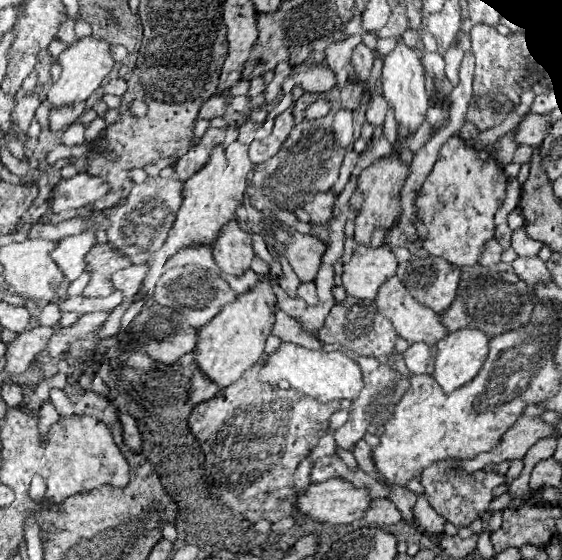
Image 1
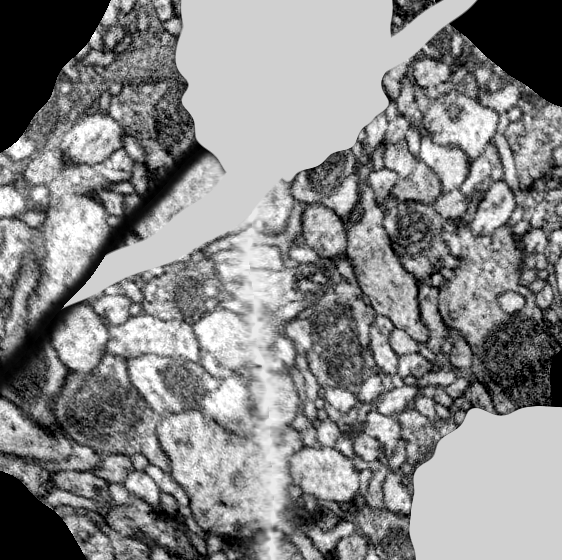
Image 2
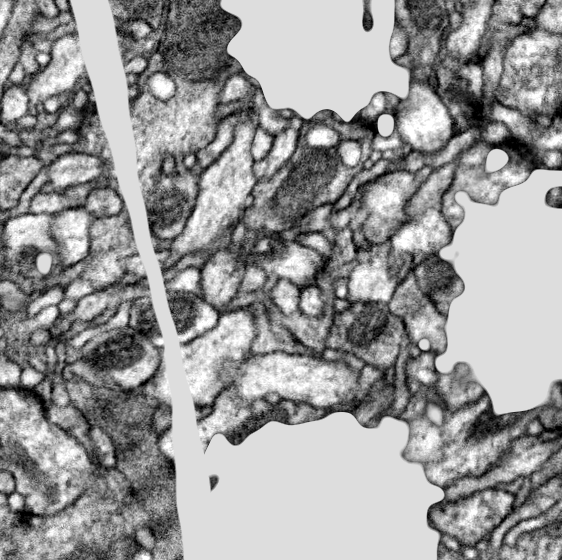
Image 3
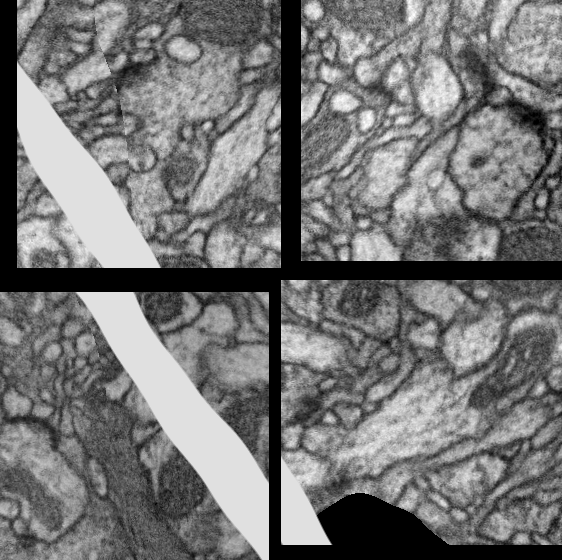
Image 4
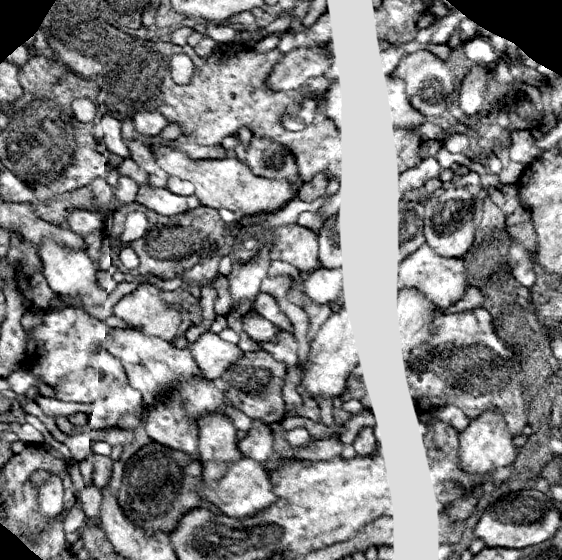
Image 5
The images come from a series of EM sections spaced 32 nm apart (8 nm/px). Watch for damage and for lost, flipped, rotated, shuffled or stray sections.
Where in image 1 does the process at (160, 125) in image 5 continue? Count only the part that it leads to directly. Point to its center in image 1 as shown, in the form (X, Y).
(215, 108)

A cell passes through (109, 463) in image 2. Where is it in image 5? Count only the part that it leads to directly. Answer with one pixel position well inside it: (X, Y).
(102, 471)

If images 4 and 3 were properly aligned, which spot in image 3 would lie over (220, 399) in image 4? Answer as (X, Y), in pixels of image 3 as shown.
(236, 413)

